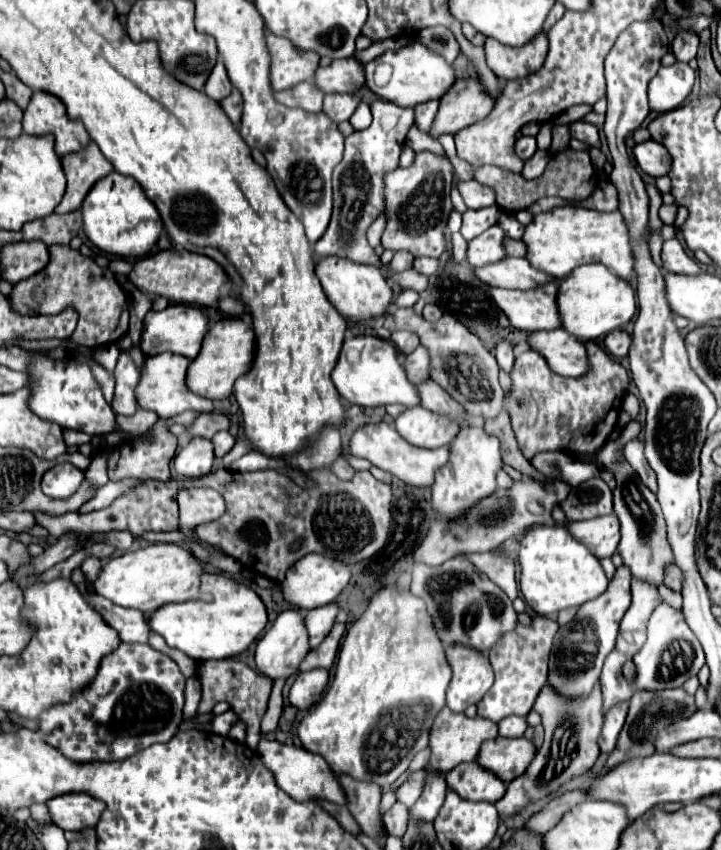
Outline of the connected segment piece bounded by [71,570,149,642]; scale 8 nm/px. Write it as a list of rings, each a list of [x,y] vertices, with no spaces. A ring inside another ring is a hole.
[[[75,570],[75,574],[71,576],[71,582],[81,590],[83,598],[89,602],[89,606],[95,608],[103,616],[103,620],[111,628],[117,630],[121,642],[147,642],[149,628],[147,628],[147,622],[145,622],[145,616],[141,610],[129,610],[129,608],[109,602],[107,598],[91,596],[81,570]]]

